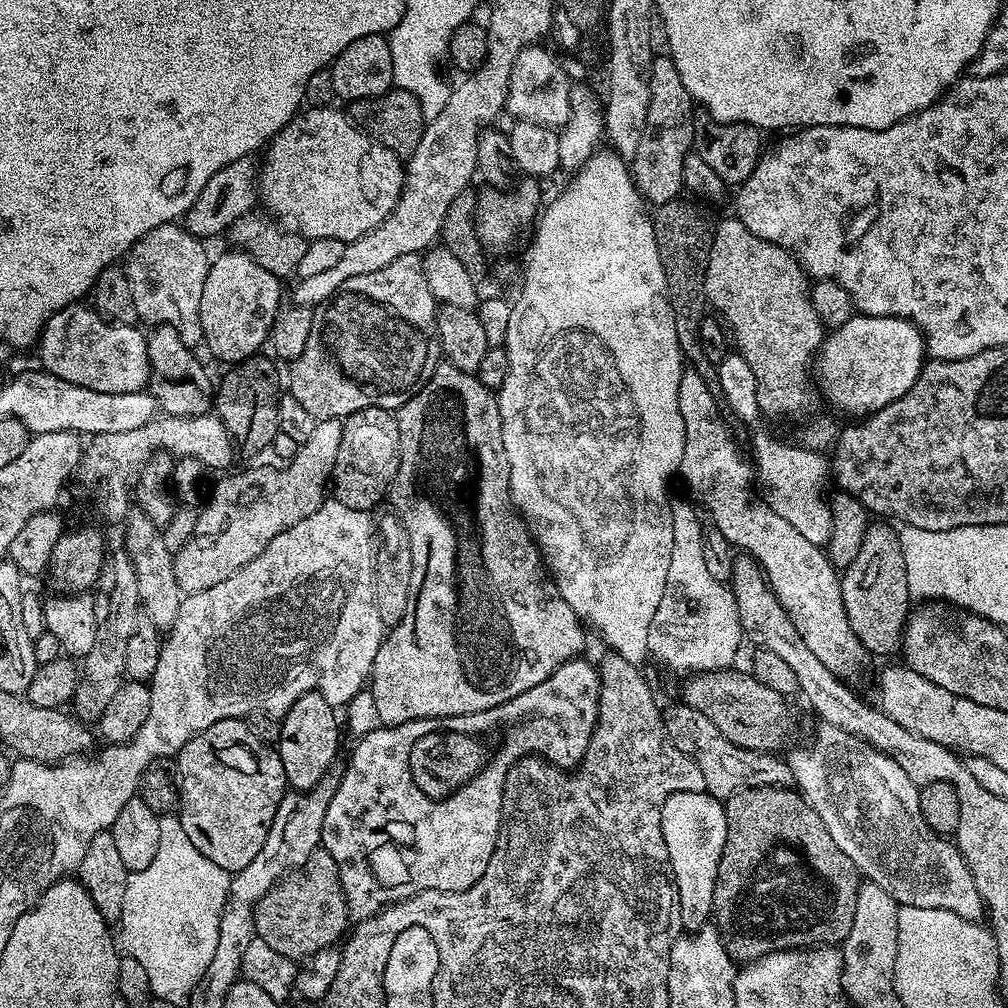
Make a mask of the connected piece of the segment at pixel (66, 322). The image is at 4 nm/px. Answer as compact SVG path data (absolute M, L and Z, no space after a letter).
M91 307L64 308L44 323L38 349L43 371L71 384L106 394L130 394L148 388L148 341L132 324L105 320Z

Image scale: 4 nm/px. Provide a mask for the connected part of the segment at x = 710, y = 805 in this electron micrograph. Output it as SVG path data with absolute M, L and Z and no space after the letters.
M707 791L675 792L662 806L660 825L666 842L668 865L678 890L681 929L688 934L698 932L712 920L714 882L726 846L724 804L717 797L709 796Z

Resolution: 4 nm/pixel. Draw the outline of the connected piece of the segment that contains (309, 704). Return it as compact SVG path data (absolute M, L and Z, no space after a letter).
M317 690L315 692L307 692L306 694L302 694L302 698L298 698L298 702L294 702L294 706L290 706L290 710L283 716L282 723L280 726L280 743L278 745L278 751L280 753L280 757L282 758L282 766L284 767L284 773L286 774L286 778L288 779L288 788L298 791L298 792L308 792L314 786L318 786L321 780L324 779L325 776L329 775L332 763L336 760L336 751L340 748L340 728L342 732L342 724L336 721L336 712L337 709L333 706L333 704L328 700L327 695L323 691Z

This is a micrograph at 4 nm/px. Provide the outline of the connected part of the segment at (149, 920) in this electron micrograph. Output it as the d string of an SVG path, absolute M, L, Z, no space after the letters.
M179 815L160 817L158 854L154 854L146 870L129 872L118 921L119 943L127 955L133 956L146 969L155 999L174 1002L178 1006L187 1005L189 996L206 974L206 966L210 966L210 958L214 958L214 950L218 950L220 914L224 911L231 881L232 876L222 870L222 866L214 866L214 862L210 862L210 858L206 858L206 854L202 854L194 842L190 842L186 830L182 830Z

